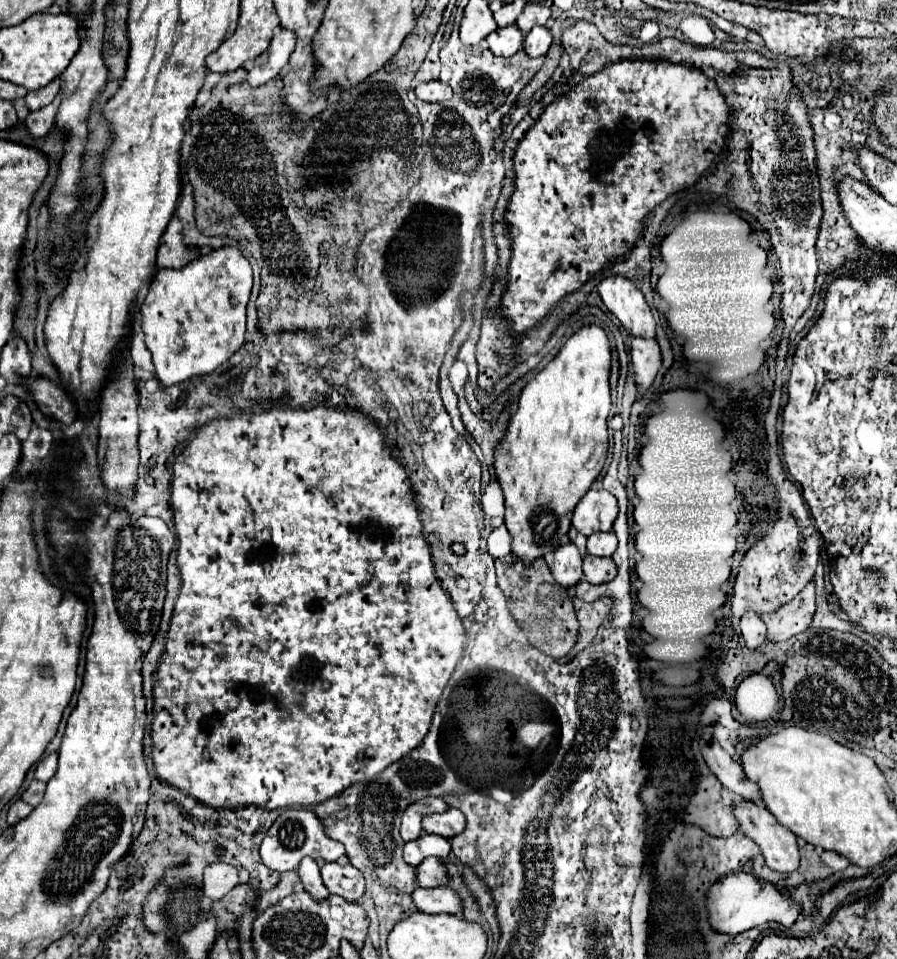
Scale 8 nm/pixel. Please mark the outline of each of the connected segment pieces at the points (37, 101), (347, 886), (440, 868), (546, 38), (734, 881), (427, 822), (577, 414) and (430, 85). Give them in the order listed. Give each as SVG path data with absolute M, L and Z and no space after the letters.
M52 81L52 85L46 85L44 89L38 89L38 91L32 91L26 95L26 105L30 111L36 111L44 105L48 105L56 95L58 95L58 89L60 89L60 81Z
M324 863L320 871L322 871L322 881L330 893L340 895L350 903L358 901L364 895L364 877L354 865Z
M436 857L424 859L416 867L416 881L418 881L418 887L438 887L438 885L446 885L444 861L442 859L436 859Z
M534 27L526 37L524 37L524 53L528 53L528 57L536 59L546 55L548 47L552 43L552 35L546 27Z
M748 873L728 875L716 881L716 885L712 885L712 889L706 893L706 911L710 927L724 935L738 935L766 921L778 921L784 927L790 927L800 915L800 907L794 901L782 897L774 885L768 885L766 881L760 881Z
M448 807L444 813L434 813L432 817L424 817L422 821L422 829L426 833L434 833L434 835L442 835L442 837L454 837L458 833L464 831L466 819L462 815L462 811L458 811L456 807Z
M586 325L582 329L578 329L566 343L564 347L558 351L558 355L548 363L548 367L544 367L542 371L538 371L534 375L534 379L530 379L524 389L522 395L518 399L518 407L512 413L506 433L504 437L498 441L498 445L494 447L494 469L496 469L496 479L502 487L504 499L506 499L506 515L504 515L504 523L510 531L512 537L512 553L516 553L524 563L532 563L536 557L542 557L548 551L554 551L558 547L558 543L562 541L562 537L568 533L570 529L570 519L572 519L572 511L576 507L576 503L580 501L580 497L590 489L590 485L594 483L594 479L600 475L604 461L606 461L606 451L608 451L608 413L610 413L610 361L612 361L612 353L610 353L610 341L608 335L604 333L602 327L598 325Z
M432 79L432 81L426 81L426 83L418 83L414 91L416 91L416 97L418 99L430 101L430 103L448 101L452 97L450 85L444 83L444 81L440 81L440 79Z

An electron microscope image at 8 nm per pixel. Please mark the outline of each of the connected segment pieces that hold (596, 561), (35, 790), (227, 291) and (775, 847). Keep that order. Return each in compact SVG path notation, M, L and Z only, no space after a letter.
M586 555L582 569L584 569L584 577L594 585L596 583L606 583L606 581L614 579L614 575L616 575L616 565L610 557Z
M34 779L34 781L28 785L28 789L22 793L22 799L24 799L26 803L30 803L32 807L36 807L36 805L40 803L42 795L44 795L44 789L46 789L46 783Z
M220 247L180 269L156 273L140 315L144 341L162 385L170 387L196 375L210 375L242 347L250 291L252 267L234 247Z
M738 799L734 801L732 805L732 813L740 825L740 831L750 837L760 849L762 849L762 855L766 859L766 865L772 869L772 871L778 871L778 873L790 873L790 871L796 871L798 867L798 845L796 845L796 835L782 827L774 817L772 813L768 813L768 809L760 803L754 803L754 801L744 801L744 799Z

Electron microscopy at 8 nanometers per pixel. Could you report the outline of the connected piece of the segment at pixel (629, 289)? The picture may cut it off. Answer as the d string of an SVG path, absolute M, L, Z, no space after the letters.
M624 275L604 277L598 285L598 293L608 311L612 311L632 335L656 337L656 321L652 311L644 299L644 293L632 279Z

